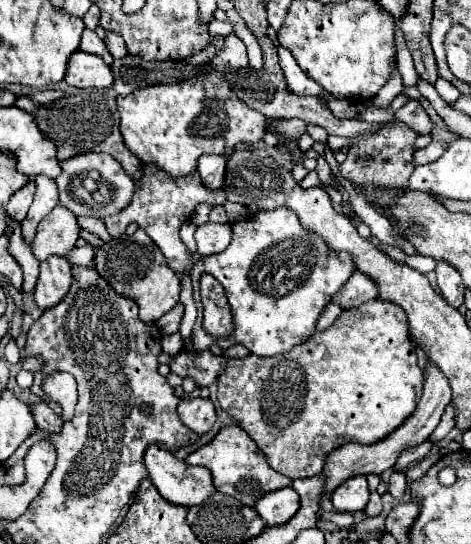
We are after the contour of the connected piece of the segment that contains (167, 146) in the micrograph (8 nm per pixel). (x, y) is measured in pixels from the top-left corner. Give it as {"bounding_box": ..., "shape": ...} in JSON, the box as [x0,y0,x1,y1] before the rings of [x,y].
{"bounding_box":[116,32,266,178],"shape":[[[234,32],[224,36],[224,48],[218,50],[206,62],[206,66],[210,70],[200,76],[140,88],[124,98],[116,98],[120,112],[120,132],[128,150],[142,162],[156,162],[174,178],[194,172],[202,154],[230,156],[236,144],[256,144],[266,134],[266,116],[240,100],[224,80],[230,70],[248,68],[244,42]]]}

